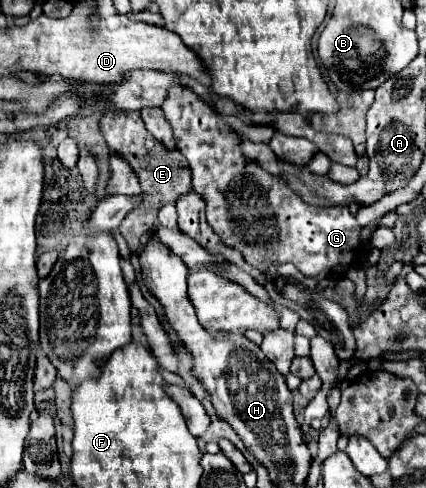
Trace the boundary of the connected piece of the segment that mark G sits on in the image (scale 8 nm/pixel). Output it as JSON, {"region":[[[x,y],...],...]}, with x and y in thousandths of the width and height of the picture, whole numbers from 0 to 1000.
{"region":[[[401,180],[387,217],[378,221],[387,242],[406,258],[406,275],[415,287],[415,307],[439,324],[448,361],[453,361],[453,389],[472,398],[486,418],[486,455],[505,471],[505,480],[528,496],[528,504],[561,512],[580,541],[622,553],[622,545],[660,545],[660,541],[692,541],[716,566],[739,570],[758,553],[805,557],[805,533],[852,533],[847,512],[857,512],[847,496],[847,463],[838,459],[833,443],[819,434],[815,422],[730,422],[707,410],[707,402],[674,381],[674,373],[655,361],[631,357],[613,344],[613,336],[580,328],[570,320],[570,279],[552,270],[509,230],[500,230],[462,193],[444,180]]]}

